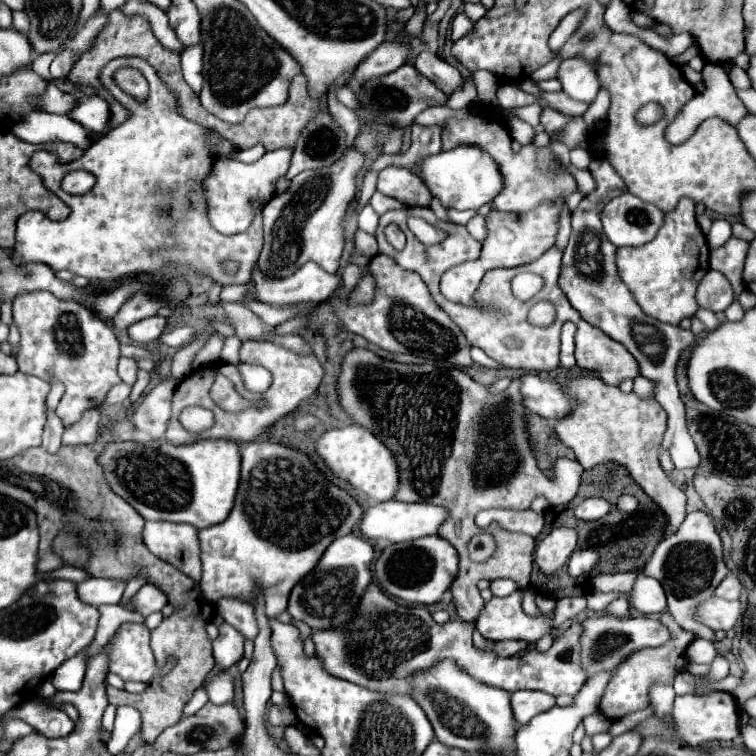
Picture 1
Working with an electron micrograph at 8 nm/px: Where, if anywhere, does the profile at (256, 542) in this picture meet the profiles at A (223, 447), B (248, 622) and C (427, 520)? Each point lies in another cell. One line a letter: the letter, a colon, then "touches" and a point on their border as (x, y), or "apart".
A: touches (235, 495)
B: touches (234, 596)
C: touches (360, 520)

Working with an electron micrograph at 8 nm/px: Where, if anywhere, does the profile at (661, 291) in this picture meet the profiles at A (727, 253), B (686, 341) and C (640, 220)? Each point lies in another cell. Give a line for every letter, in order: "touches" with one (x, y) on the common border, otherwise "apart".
A: touches (708, 258)
B: touches (635, 299)
C: touches (646, 242)

